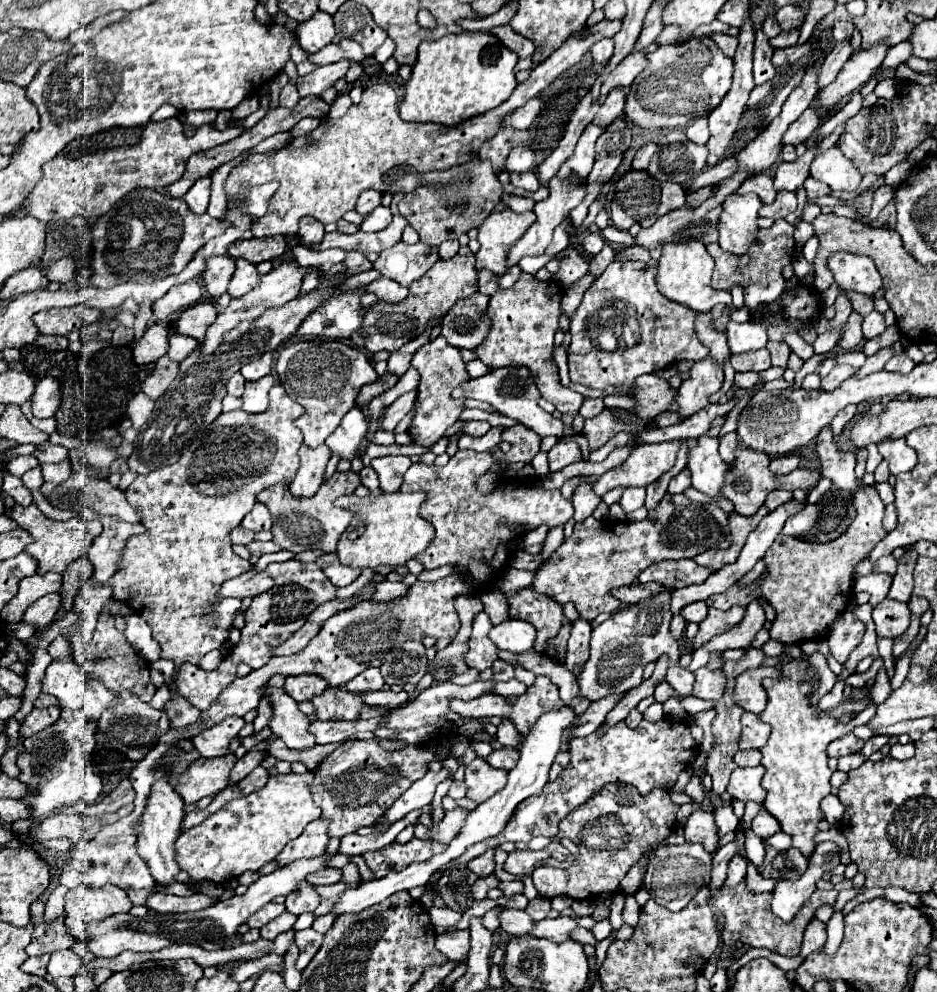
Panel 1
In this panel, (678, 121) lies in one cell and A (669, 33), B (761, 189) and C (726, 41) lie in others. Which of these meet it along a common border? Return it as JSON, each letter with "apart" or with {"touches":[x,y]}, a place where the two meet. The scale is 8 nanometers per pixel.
{"A":{"touches":[668,44]},"B":"apart","C":{"touches":[719,47]}}

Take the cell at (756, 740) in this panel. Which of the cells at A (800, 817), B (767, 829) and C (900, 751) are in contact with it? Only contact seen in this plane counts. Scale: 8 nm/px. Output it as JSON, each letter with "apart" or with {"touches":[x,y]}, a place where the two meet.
{"A":{"touches":[769,730]},"B":"apart","C":"apart"}

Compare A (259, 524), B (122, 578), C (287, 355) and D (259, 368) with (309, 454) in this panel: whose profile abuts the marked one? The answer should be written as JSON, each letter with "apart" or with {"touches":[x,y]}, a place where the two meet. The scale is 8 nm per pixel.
{"A":"apart","B":{"touches":[299,462]},"C":{"touches":[312,447]},"D":"apart"}

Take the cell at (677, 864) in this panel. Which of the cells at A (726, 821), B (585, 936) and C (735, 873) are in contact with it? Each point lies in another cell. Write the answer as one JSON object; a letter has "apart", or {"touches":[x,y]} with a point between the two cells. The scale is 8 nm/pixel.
{"A":"apart","B":"apart","C":"apart"}

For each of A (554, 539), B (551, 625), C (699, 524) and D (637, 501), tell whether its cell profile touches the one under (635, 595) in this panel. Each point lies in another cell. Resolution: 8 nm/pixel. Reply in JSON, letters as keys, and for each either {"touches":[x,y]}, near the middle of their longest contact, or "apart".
{"A":"apart","B":"apart","C":{"touches":[618,587]},"D":"apart"}

